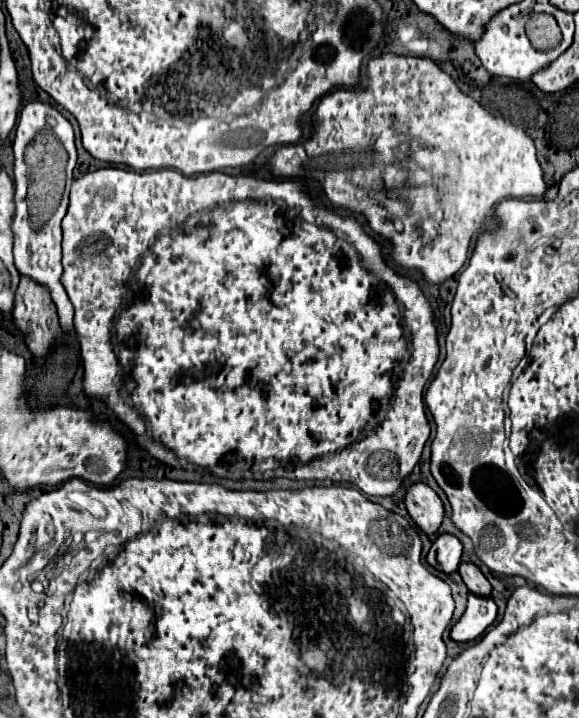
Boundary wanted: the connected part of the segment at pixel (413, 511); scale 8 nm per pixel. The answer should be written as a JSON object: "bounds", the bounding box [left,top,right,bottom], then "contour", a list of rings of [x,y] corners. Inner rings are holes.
{"bounds":[406,483,444,535],"contour":[[[414,483],[406,493],[406,509],[412,521],[426,533],[434,535],[444,519],[444,505],[440,497],[424,483]]]}

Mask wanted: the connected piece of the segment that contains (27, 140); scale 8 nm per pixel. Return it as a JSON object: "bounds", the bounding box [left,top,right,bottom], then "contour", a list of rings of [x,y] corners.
{"bounds":[14,103,76,333],"contour":[[[24,103],[14,137],[14,185],[16,185],[16,215],[14,215],[14,263],[18,271],[32,281],[46,285],[60,325],[72,333],[74,307],[60,283],[62,275],[62,229],[60,221],[68,209],[68,191],[72,183],[72,169],[76,165],[74,129],[48,103]]]}

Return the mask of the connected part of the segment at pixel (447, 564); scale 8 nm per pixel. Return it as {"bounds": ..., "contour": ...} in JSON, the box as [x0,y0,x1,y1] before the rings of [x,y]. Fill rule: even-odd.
{"bounds":[426,533,462,573],"contour":[[[444,533],[432,543],[426,559],[428,565],[434,567],[436,571],[456,573],[460,565],[460,557],[462,557],[462,543],[454,535]]]}

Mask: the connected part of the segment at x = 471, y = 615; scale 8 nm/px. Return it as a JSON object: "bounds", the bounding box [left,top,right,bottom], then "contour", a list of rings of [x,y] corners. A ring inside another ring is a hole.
{"bounds":[450,593,498,643],"contour":[[[470,593],[464,615],[460,617],[458,623],[454,623],[454,627],[450,631],[452,641],[456,641],[456,643],[474,641],[496,621],[496,613],[498,613],[498,607],[490,597],[484,599],[484,597],[474,597]]]}

